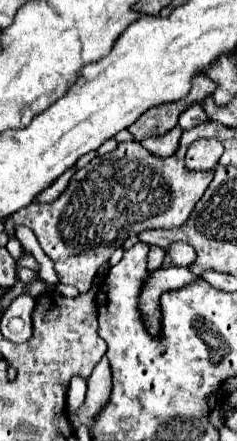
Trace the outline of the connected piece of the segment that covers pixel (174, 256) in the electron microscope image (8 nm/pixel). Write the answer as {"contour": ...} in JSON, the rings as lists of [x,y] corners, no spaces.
{"contour":[[[174,242],[170,246],[170,258],[166,258],[164,264],[186,264],[190,266],[196,258],[196,252],[192,246],[188,244],[182,244],[182,242]]]}

